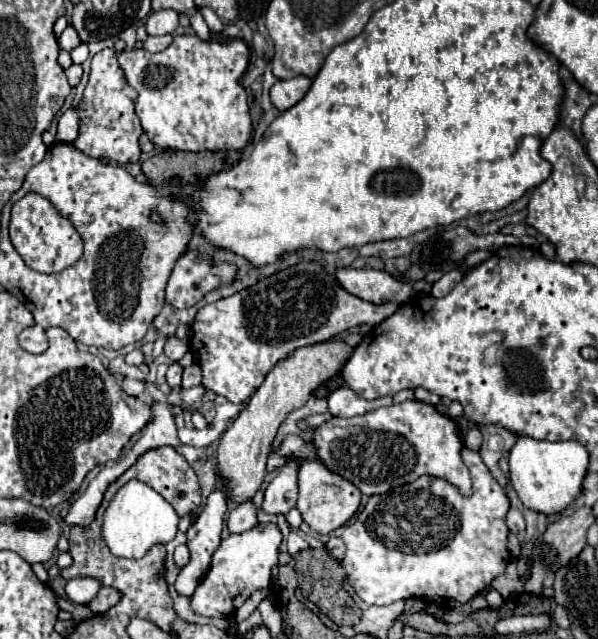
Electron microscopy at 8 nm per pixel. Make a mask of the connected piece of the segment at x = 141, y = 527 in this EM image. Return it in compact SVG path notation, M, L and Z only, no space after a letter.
M129 480L115 492L113 500L109 502L103 516L101 536L115 556L143 558L151 546L167 544L175 538L177 522L177 512L161 494L157 494L153 488L139 480Z

